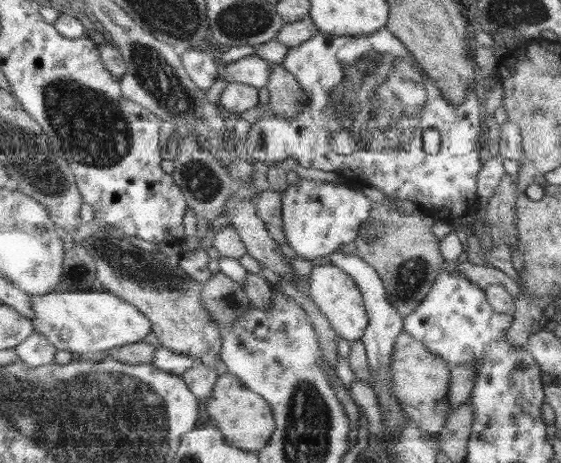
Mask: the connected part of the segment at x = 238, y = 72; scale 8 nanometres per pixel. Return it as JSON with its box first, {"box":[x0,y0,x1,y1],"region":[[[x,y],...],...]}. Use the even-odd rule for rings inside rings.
{"box":[220,56,271,89],"region":[[[259,56],[244,57],[229,65],[221,66],[220,77],[228,83],[243,83],[262,89],[267,87],[271,65]]]}

